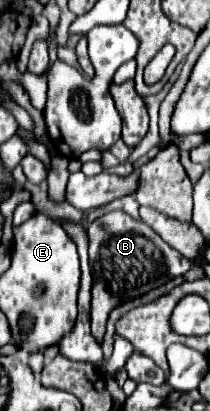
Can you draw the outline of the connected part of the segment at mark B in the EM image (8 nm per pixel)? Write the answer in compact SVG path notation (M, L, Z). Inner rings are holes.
M112 210L100 218L96 218L88 226L90 238L90 264L92 264L92 336L98 344L102 344L106 332L106 320L110 312L134 300L152 288L166 284L176 276L184 276L192 262L184 258L180 252L170 248L148 224L142 220L134 220L124 210Z

